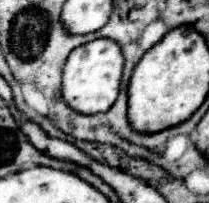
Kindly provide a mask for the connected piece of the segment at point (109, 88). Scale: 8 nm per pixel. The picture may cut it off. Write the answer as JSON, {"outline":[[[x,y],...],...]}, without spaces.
{"outline":[[[97,38],[87,44],[77,46],[65,64],[63,70],[63,98],[65,102],[81,114],[99,114],[107,112],[119,94],[121,72],[123,72],[123,52],[119,44],[111,38]]]}

